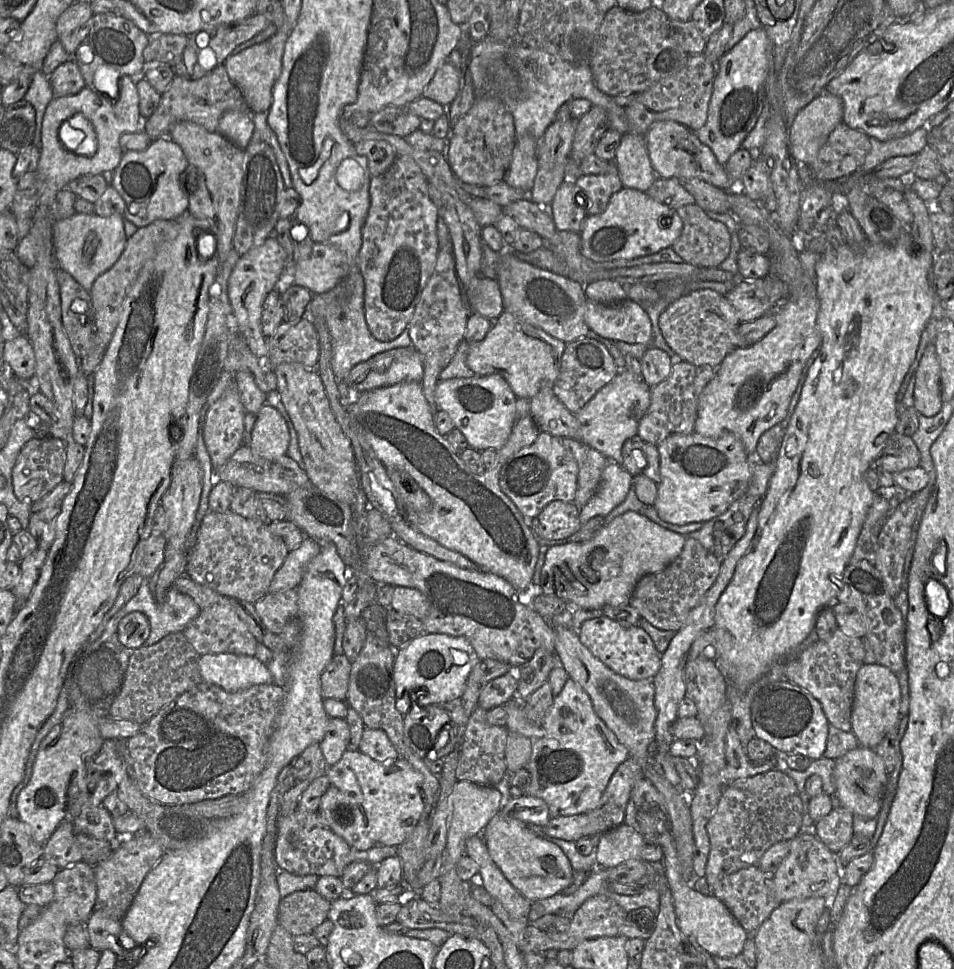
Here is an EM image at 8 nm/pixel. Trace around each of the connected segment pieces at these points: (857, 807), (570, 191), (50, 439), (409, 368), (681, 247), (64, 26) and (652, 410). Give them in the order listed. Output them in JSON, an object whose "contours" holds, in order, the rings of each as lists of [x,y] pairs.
{"contours":[[[[859,745],[835,760],[834,780],[836,791],[833,797],[836,804],[867,819],[878,816],[888,783],[888,774],[883,759],[875,749]]],[[[565,180],[549,205],[550,215],[558,231],[580,234],[587,211],[575,202],[577,193],[575,181]]],[[[37,436],[23,446],[12,470],[13,491],[19,500],[34,503],[64,480],[65,447],[63,439],[53,436]]],[[[418,351],[394,359],[384,372],[372,372],[354,389],[365,392],[402,382],[421,382],[424,377],[424,365]]],[[[696,203],[676,211],[683,221],[683,229],[671,248],[685,263],[700,268],[719,267],[731,248],[728,228],[710,218]]],[[[75,1],[58,18],[58,39],[71,57],[89,33],[93,15],[89,3]]],[[[676,359],[670,375],[650,389],[650,405],[640,419],[637,435],[646,443],[658,446],[672,434],[689,434],[694,431],[698,413],[698,401],[704,387],[715,376],[716,368],[697,366]]]]}

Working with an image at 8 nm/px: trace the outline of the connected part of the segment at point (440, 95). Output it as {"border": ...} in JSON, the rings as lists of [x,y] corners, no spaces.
{"border":[[[446,61],[435,72],[425,87],[422,96],[433,100],[443,107],[449,107],[462,85],[462,70]]]}

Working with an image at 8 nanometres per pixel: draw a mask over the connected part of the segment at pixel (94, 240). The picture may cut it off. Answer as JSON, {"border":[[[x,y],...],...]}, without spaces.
{"border":[[[75,213],[69,218],[54,222],[53,246],[57,265],[90,292],[95,280],[118,261],[126,247],[123,222],[124,215],[100,217],[95,213]]]}

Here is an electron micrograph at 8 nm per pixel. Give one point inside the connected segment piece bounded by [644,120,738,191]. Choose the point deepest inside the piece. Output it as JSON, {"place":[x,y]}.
{"place":[674,150]}

